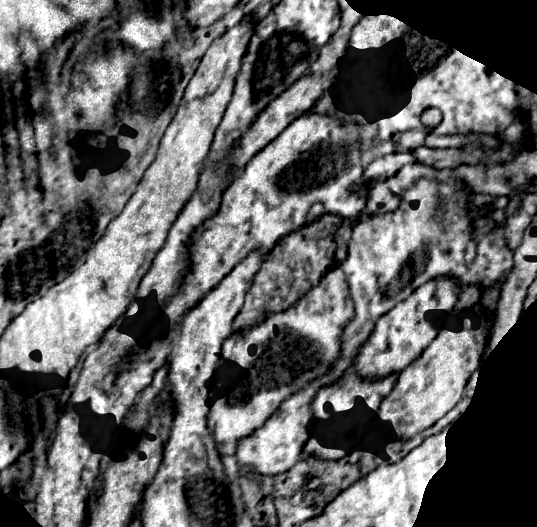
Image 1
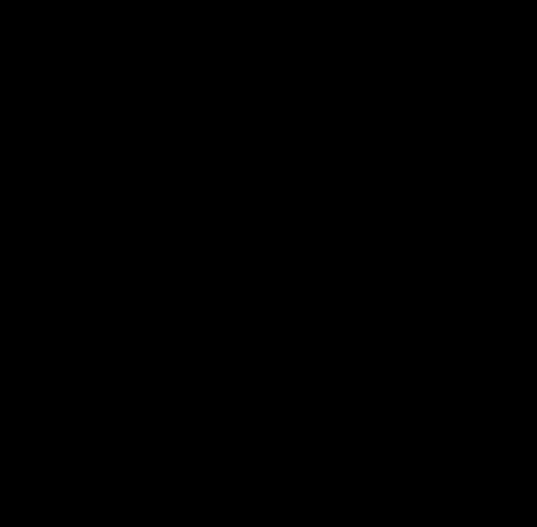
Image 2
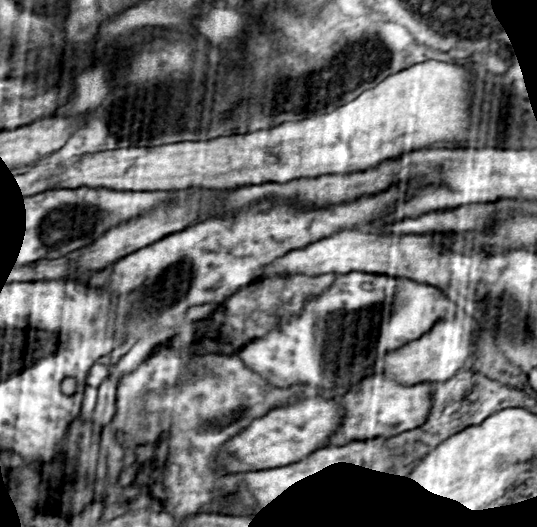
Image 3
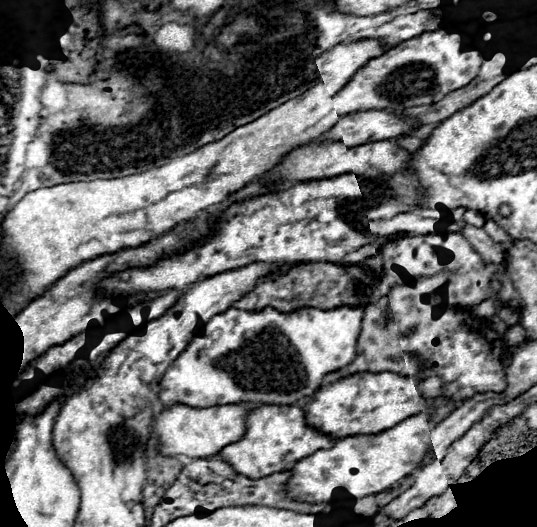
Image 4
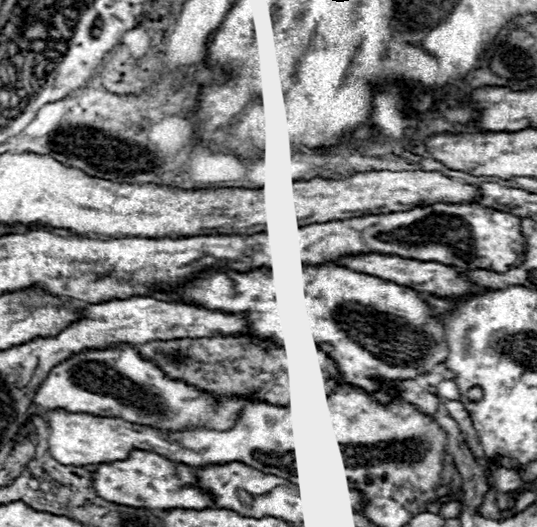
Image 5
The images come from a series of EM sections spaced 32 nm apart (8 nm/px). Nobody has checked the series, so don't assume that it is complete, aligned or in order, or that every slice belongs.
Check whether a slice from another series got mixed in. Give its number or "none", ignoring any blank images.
none

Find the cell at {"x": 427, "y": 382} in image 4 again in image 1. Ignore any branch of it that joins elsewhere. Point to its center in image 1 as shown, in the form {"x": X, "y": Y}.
{"x": 470, "y": 297}

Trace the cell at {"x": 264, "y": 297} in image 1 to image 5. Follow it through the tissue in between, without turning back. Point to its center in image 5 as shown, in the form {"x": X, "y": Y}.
{"x": 240, "y": 366}

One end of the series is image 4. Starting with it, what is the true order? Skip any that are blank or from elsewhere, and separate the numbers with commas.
4, 3, 1, 5

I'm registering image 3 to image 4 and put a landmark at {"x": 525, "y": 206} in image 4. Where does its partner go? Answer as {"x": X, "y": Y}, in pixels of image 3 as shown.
{"x": 50, "y": 396}

